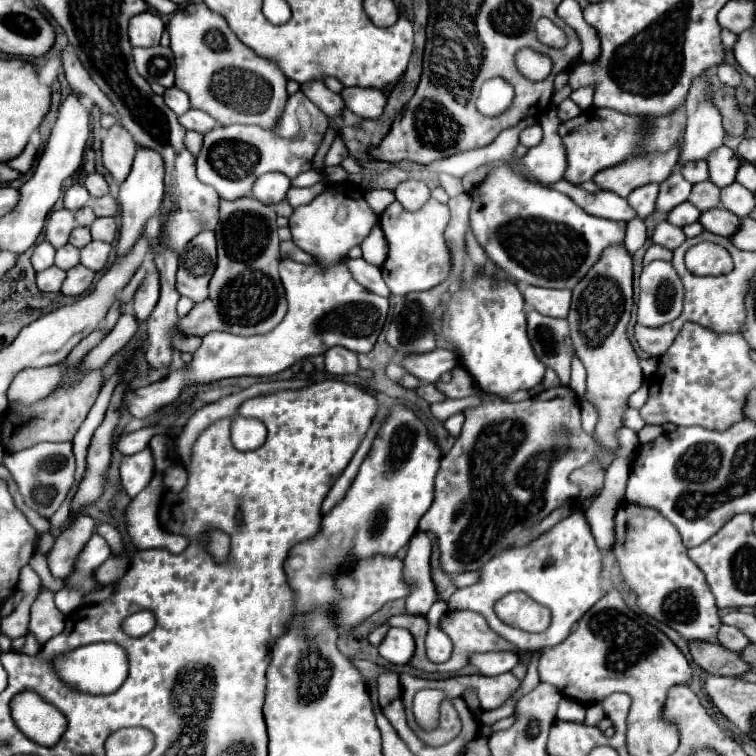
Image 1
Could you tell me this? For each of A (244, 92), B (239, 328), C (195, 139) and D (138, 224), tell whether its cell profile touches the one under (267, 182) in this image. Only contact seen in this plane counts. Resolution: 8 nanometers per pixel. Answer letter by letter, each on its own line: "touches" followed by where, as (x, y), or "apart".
A: apart
B: touches (261, 201)
C: apart
D: apart

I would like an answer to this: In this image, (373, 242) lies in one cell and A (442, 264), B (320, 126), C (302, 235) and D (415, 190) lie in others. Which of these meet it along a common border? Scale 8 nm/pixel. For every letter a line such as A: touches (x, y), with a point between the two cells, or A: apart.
A: touches (386, 241)
B: apart
C: touches (368, 233)
D: apart

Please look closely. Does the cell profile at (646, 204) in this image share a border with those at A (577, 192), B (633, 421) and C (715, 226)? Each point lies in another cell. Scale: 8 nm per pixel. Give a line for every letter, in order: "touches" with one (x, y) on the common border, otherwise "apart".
A: touches (631, 206)
B: apart
C: apart

